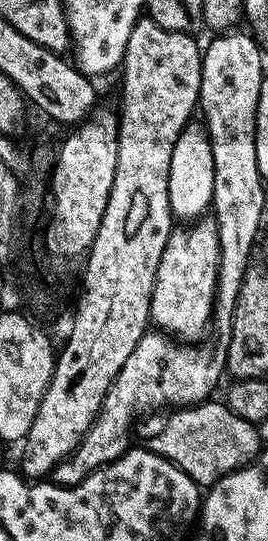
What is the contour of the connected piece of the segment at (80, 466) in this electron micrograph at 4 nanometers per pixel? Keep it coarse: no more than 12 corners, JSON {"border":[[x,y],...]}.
{"border":[[154,328],[55,479],[89,478],[131,449],[137,414],[205,402],[210,350]]}

